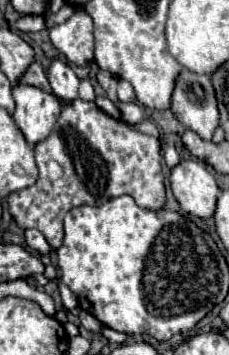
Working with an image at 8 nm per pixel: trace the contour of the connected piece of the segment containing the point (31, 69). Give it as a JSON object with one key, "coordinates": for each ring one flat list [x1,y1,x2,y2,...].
{"coordinates":[[32,62,32,64,26,68,26,72,20,76,20,80,18,80,18,82,32,84,32,86,38,86,38,88,42,88,42,90,46,90,46,92,50,92,50,84,48,84,46,74,44,74,44,70,42,70,42,66,40,66,38,62]]}

